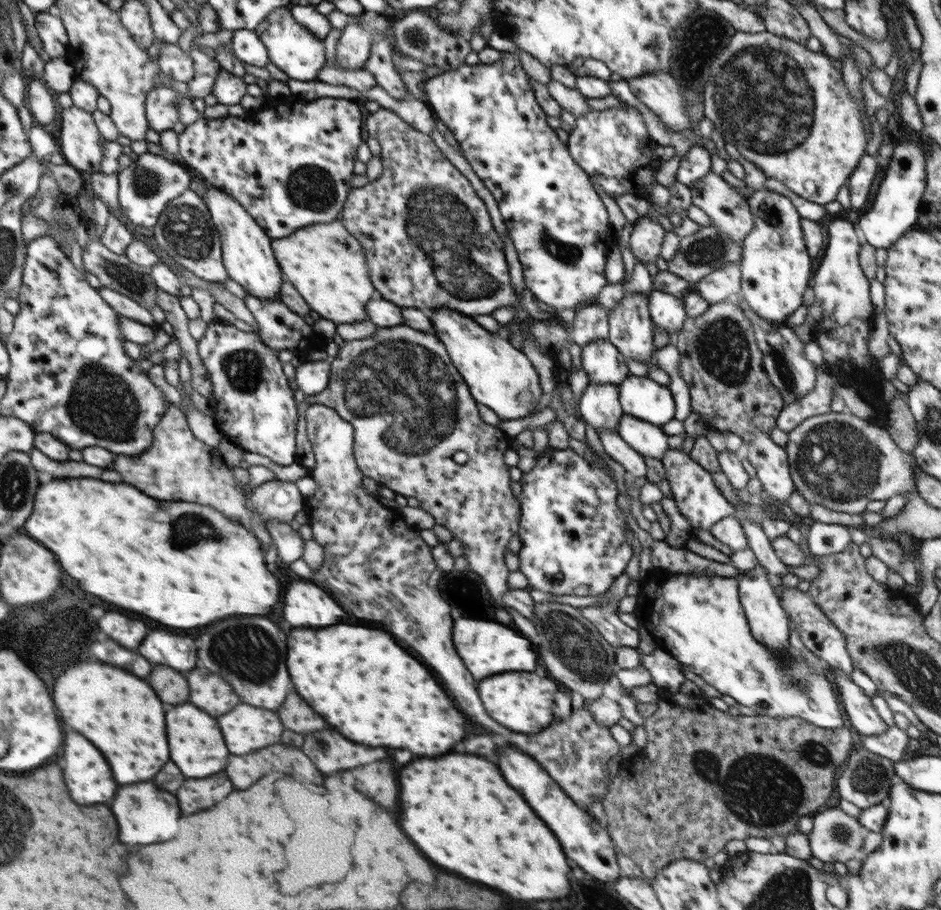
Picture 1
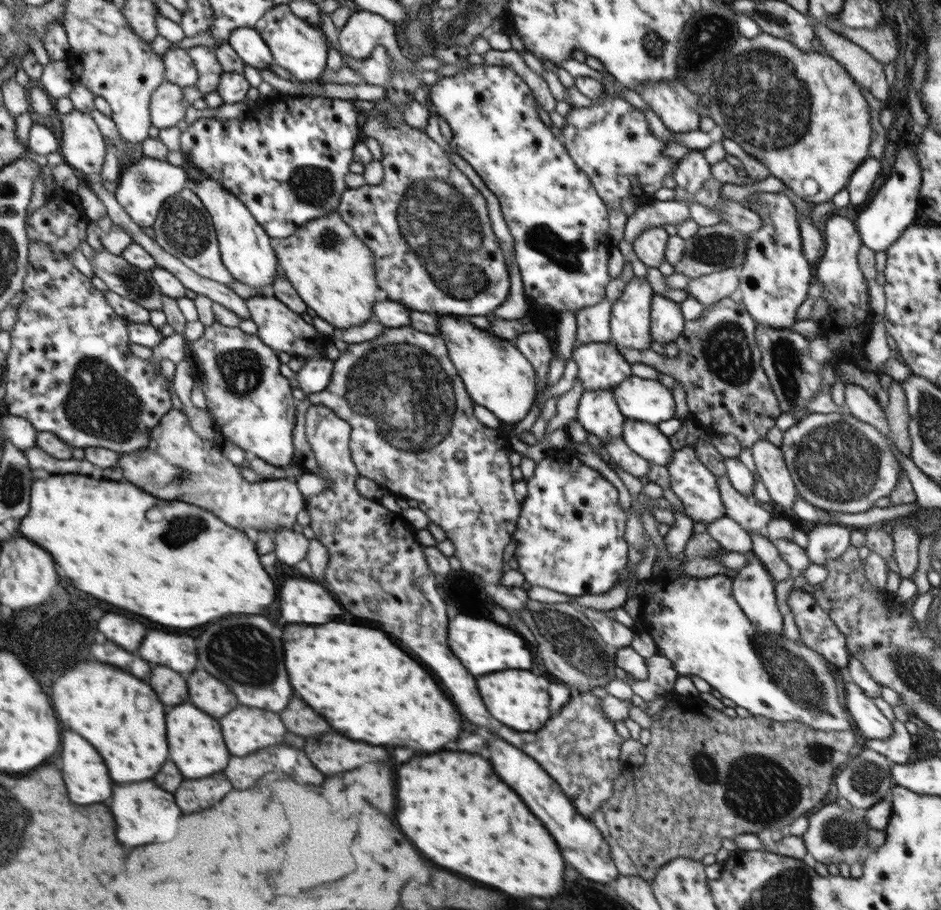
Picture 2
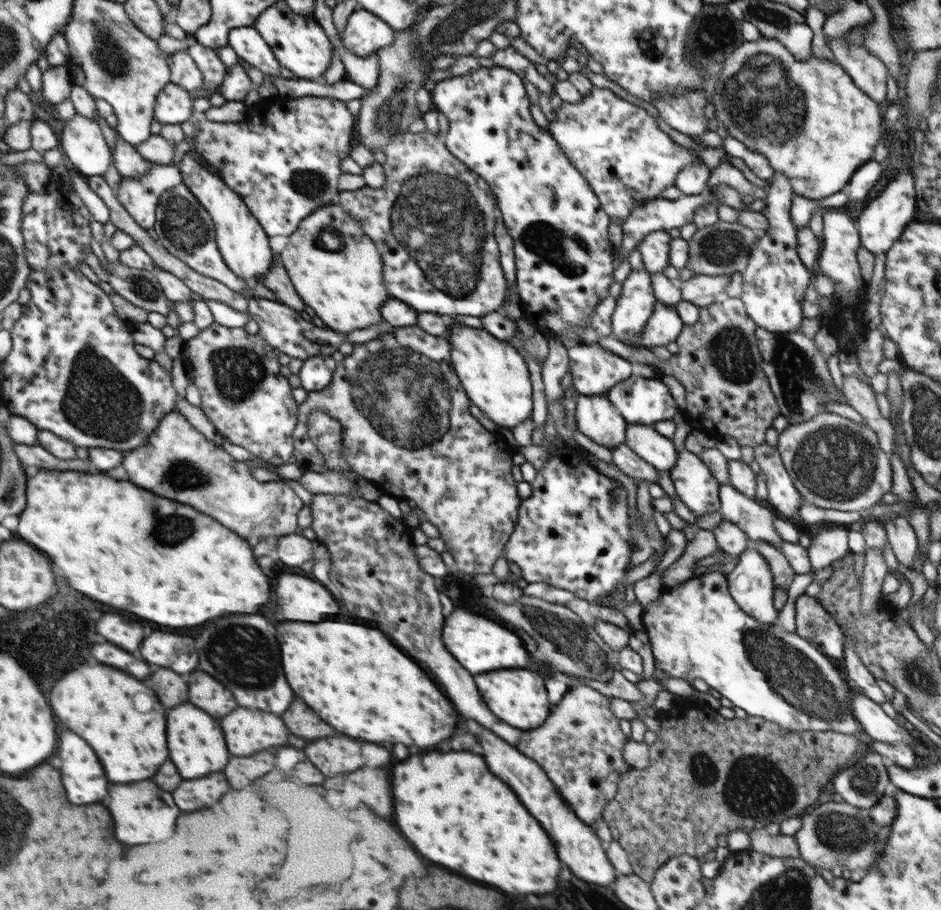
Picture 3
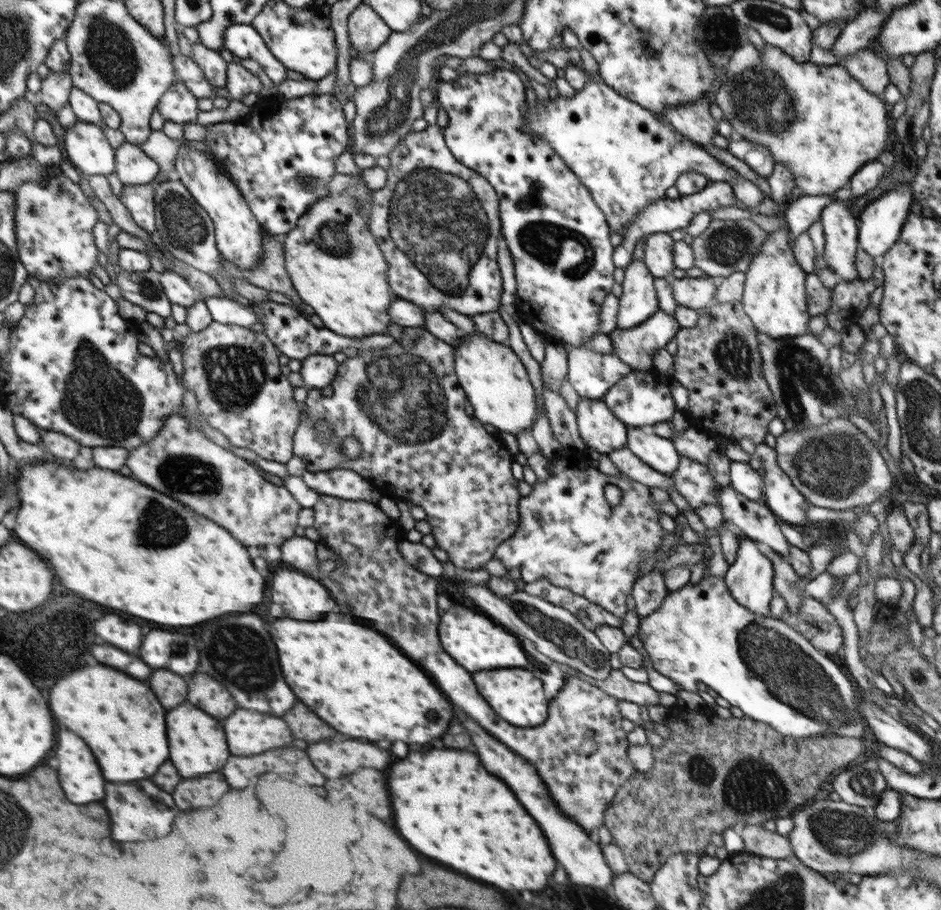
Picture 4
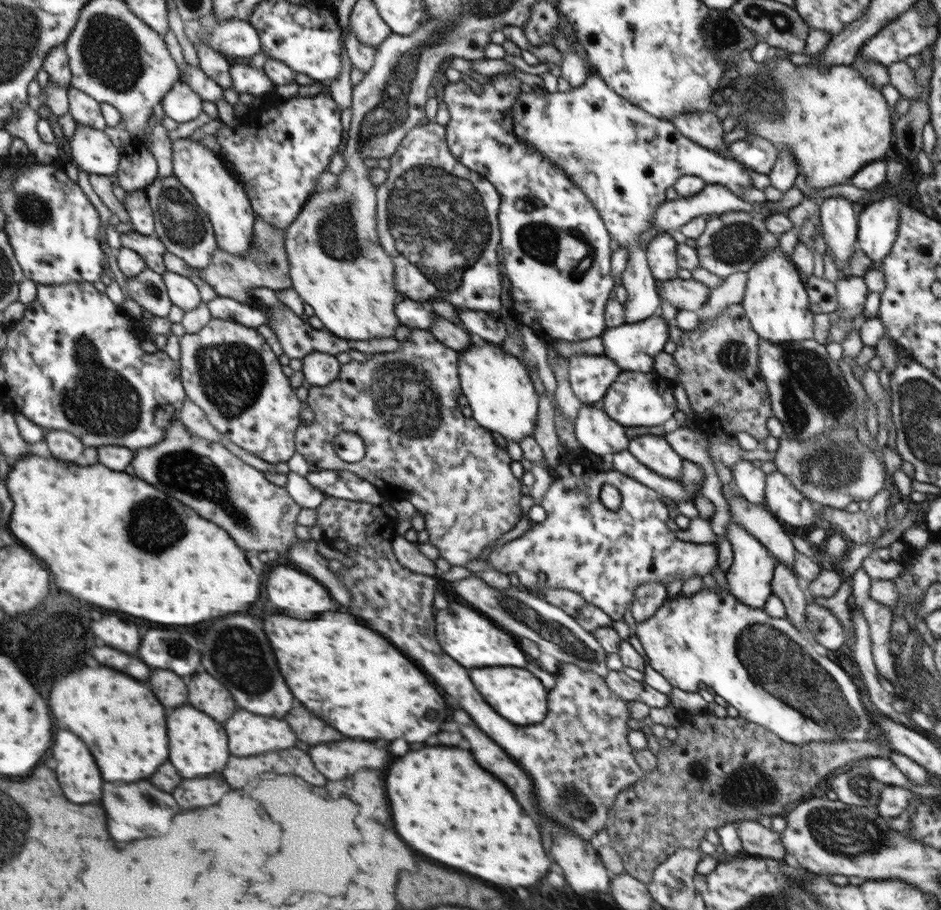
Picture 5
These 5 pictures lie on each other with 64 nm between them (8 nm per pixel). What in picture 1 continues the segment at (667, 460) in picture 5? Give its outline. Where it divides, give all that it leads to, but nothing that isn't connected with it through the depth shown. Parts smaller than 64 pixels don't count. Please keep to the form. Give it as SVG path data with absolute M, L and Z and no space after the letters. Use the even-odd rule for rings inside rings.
M622 414L617 424L617 433L643 457L662 460L664 453L670 449L669 436L661 427L630 414Z

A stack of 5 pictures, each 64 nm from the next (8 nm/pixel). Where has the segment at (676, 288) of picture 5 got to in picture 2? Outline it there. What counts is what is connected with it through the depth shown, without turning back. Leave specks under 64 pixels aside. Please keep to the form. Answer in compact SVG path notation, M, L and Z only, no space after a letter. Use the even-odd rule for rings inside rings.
M733 266L720 272L690 279L685 292L707 307L723 298L737 296L738 290L738 268Z

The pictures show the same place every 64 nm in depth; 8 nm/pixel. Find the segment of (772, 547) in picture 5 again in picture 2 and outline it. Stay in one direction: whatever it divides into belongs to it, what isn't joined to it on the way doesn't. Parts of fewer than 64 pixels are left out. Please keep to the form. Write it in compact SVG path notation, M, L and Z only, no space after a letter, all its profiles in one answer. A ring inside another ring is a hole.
M726 475L717 478L717 482L726 507L725 516L733 518L749 534L758 533L767 538L767 524L773 519L769 510L765 510L762 504L734 489Z

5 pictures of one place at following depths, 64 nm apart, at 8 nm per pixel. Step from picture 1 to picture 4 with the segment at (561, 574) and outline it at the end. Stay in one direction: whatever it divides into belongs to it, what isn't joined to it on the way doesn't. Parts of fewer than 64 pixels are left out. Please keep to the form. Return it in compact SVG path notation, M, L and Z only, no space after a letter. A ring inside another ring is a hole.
M566 459L549 463L548 480L536 482L531 493L519 500L519 525L512 536L496 549L495 559L501 560L509 571L518 568L521 572L520 584L536 582L547 578L554 586L567 588L590 602L600 605L624 620L628 606L626 600L632 595L633 584L641 577L638 573L664 540L664 529L658 520L665 514L659 509L658 502L651 498L650 488L630 479L604 476L596 468L574 468ZM606 486L620 490L617 505L611 505L605 497Z

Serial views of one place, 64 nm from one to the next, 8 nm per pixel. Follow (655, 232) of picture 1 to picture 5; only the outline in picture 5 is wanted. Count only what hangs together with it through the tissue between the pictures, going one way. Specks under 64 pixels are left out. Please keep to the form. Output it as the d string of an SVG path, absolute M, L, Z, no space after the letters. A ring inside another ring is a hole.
M671 232L659 233L645 249L650 270L656 280L678 278L677 242Z

